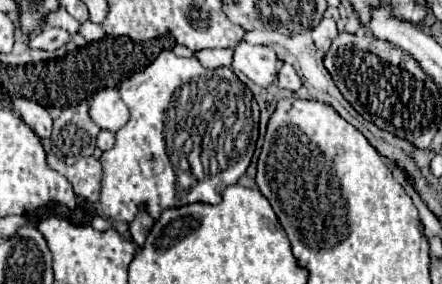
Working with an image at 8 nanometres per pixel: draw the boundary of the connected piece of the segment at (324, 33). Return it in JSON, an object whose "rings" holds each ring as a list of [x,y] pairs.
{"rings":[[[322,19],[314,29],[312,29],[312,39],[316,43],[316,47],[326,53],[332,45],[332,39],[338,35],[338,29],[336,29],[336,21],[334,19]]]}

